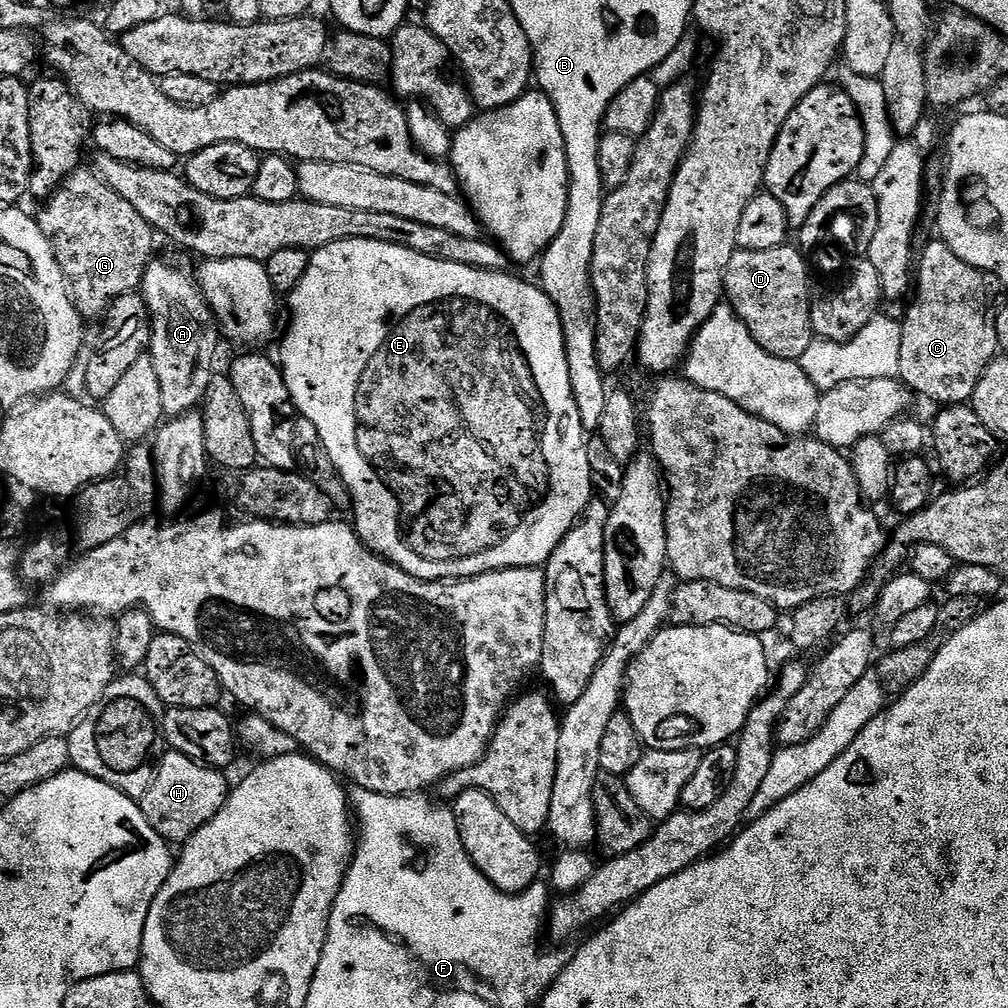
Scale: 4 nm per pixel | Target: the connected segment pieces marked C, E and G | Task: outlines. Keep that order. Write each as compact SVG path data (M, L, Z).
M934 238L924 248L924 253L919 253L918 262L920 258L920 273L918 271L914 276L914 284L917 288L920 287L920 293L916 296L916 301L908 308L908 317L903 317L902 327L904 333L902 334L902 358L900 359L900 374L899 379L903 380L917 397L925 396L928 400L937 400L937 405L940 406L964 406L971 401L974 390L978 386L978 382L982 378L984 371L990 366L990 362L998 354L1000 343L998 342L998 334L996 333L996 322L994 319L994 307L992 308L992 296L988 293L989 277L984 272L976 269L972 265L968 265L954 254L954 250L950 248L944 240Z
M343 240L334 242L325 248L315 249L311 253L308 270L302 282L298 282L296 289L287 297L288 304L292 307L292 321L288 324L288 333L284 336L284 349L278 355L279 363L282 365L284 381L288 387L288 392L292 396L292 402L296 406L297 413L301 417L305 416L310 423L316 427L316 432L320 435L319 443L332 460L336 471L344 480L344 485L348 487L351 503L356 504L356 520L354 527L361 540L376 553L392 564L398 565L406 574L410 574L419 580L468 580L472 576L481 576L487 572L501 572L503 568L534 568L547 565L552 552L562 542L562 538L571 530L584 515L592 496L592 478L594 471L587 458L586 429L578 402L574 396L572 383L570 382L570 366L566 354L562 350L548 353L548 344L544 340L528 341L527 336L531 334L532 316L539 312L553 311L552 299L544 293L539 283L527 284L524 280L512 276L508 272L487 272L481 268L471 268L470 266L458 266L458 262L442 262L438 258L430 258L426 254L418 254L414 250L406 250L402 246L394 246L386 242L374 242L373 240Z
M81 166L64 180L43 205L40 229L52 243L81 316L103 317L119 296L135 293L143 285L144 269L153 259L154 230L91 167Z

